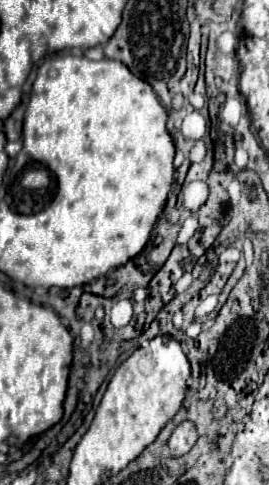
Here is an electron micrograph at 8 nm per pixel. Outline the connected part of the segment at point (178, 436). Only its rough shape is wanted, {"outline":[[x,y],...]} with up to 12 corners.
{"outline":[[183,421],[171,433],[167,445],[173,457],[191,451],[197,429]]}

